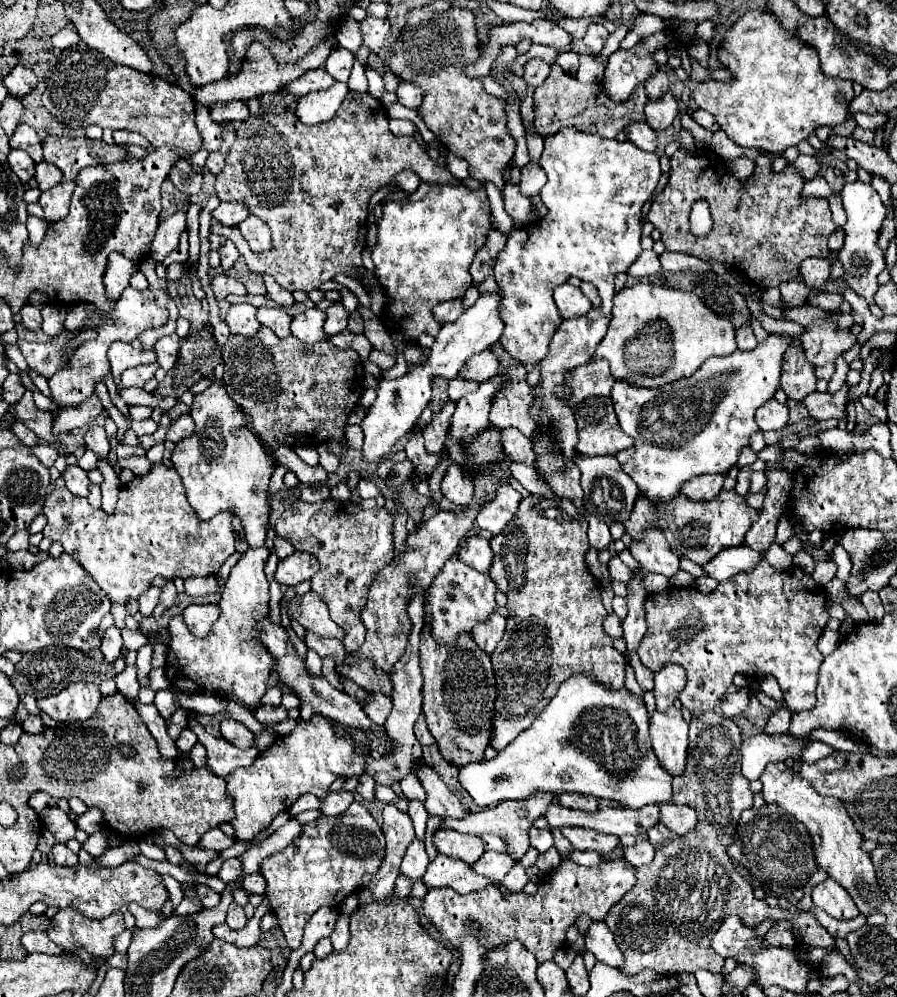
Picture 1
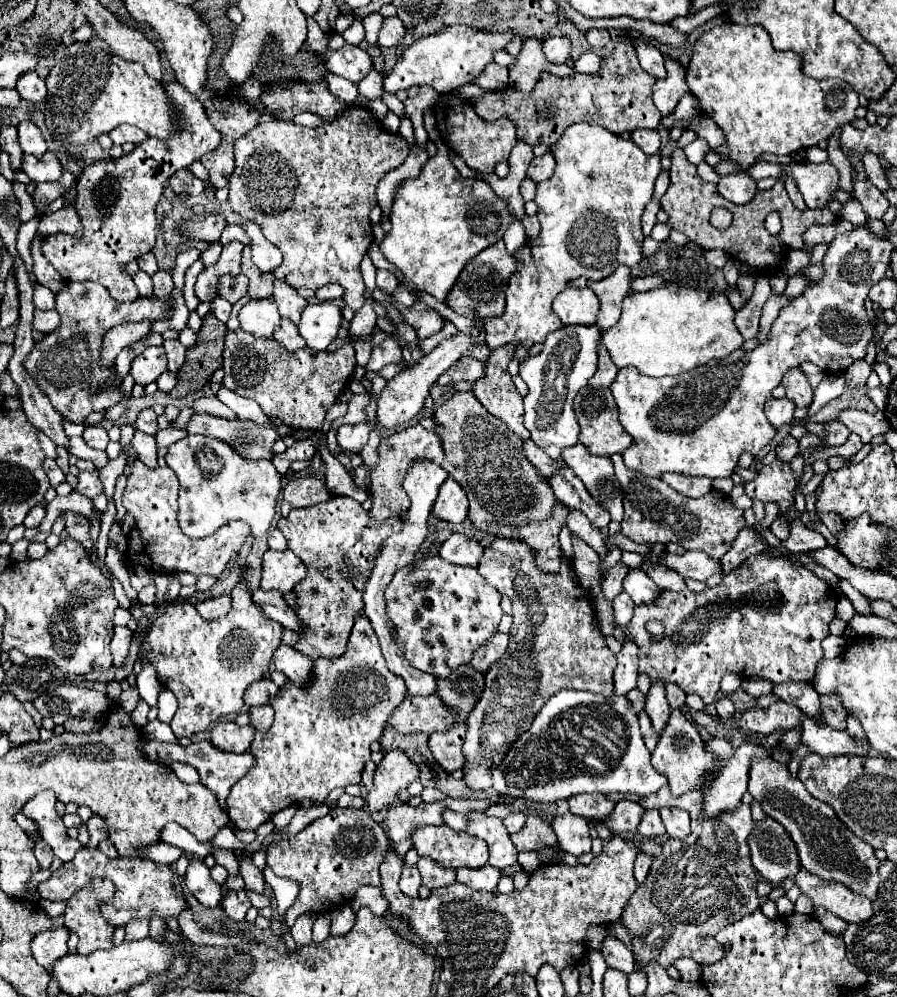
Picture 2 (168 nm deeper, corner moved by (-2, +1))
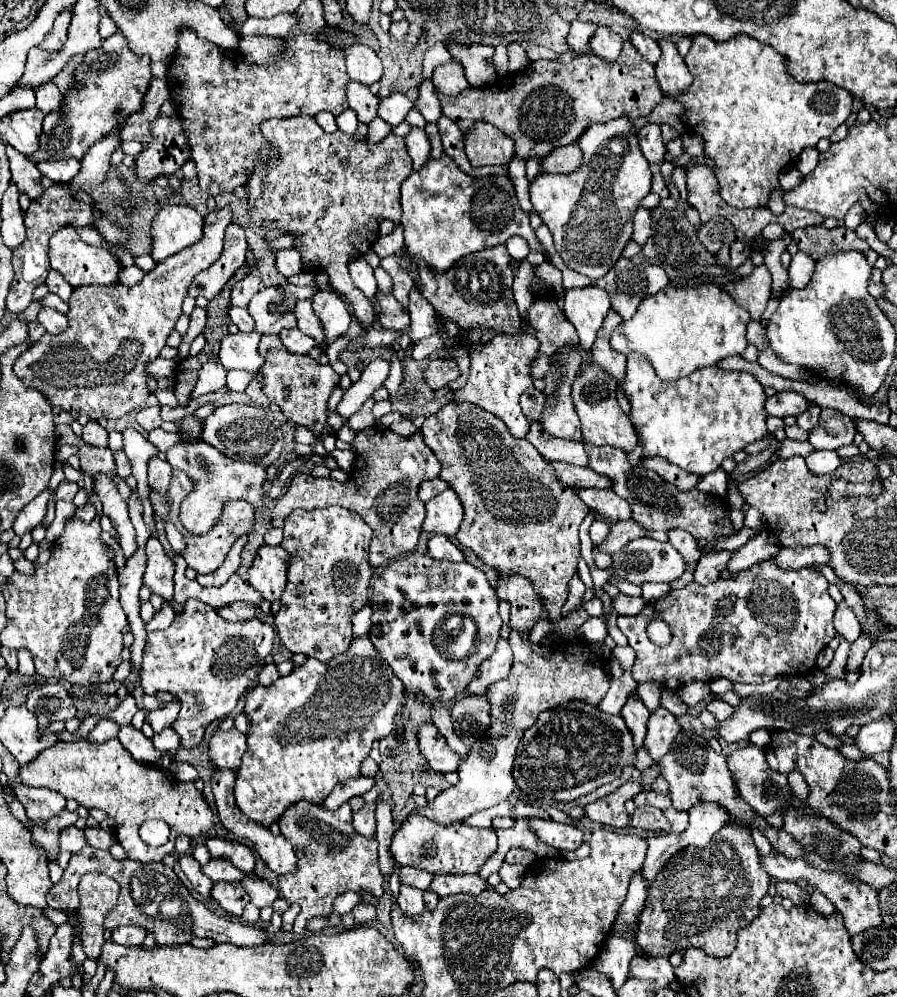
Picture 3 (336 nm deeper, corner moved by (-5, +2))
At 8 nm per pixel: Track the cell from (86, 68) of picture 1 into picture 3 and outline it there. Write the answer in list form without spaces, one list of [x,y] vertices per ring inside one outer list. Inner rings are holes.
[[[116,32],[104,40],[100,50],[90,50],[90,54],[84,54],[84,60],[76,72],[76,84],[70,88],[70,92],[66,92],[66,106],[62,106],[58,114],[46,114],[40,148],[28,156],[30,162],[40,164],[44,160],[62,158],[80,160],[98,138],[104,138],[110,130],[114,130],[118,116],[110,114],[116,108],[130,116],[134,110],[138,110],[138,106],[142,106],[142,94],[146,94],[150,78],[150,58],[134,54],[126,44],[124,34]]]

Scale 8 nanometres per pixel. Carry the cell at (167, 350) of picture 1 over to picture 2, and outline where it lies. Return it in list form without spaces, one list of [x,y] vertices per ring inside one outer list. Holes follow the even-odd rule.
[[[173,339],[173,341],[163,341],[163,347],[165,347],[165,351],[167,351],[169,371],[177,373],[179,367],[183,365],[183,361],[185,361],[185,347],[183,347],[177,339]]]

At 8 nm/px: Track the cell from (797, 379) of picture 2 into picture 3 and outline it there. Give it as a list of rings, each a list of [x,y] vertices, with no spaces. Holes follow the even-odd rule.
[[[812,404],[806,414],[800,414],[800,416],[796,418],[796,426],[800,426],[800,428],[806,430],[806,432],[810,432],[812,428],[818,426],[818,416],[820,416],[820,408],[818,408],[816,404]]]

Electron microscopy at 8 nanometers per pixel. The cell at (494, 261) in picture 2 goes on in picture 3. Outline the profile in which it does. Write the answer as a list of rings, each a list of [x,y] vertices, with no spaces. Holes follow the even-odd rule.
[[[504,244],[480,250],[478,254],[468,254],[446,272],[434,272],[426,262],[414,256],[408,258],[418,268],[418,288],[422,296],[434,306],[438,316],[456,322],[464,332],[474,328],[492,328],[496,330],[494,334],[514,336],[520,330],[520,316],[512,296],[512,280],[520,262],[510,258]]]

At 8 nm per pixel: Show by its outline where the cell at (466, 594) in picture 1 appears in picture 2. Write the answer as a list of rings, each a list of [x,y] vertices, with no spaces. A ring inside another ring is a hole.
[[[441,557],[427,559],[415,571],[399,569],[385,589],[385,599],[409,665],[435,677],[447,677],[453,667],[469,663],[473,651],[497,631],[503,615],[499,591],[475,567],[453,565]]]

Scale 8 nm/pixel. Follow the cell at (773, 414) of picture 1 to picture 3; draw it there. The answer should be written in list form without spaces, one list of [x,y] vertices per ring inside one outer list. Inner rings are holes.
[[[780,390],[766,400],[766,412],[778,418],[798,416],[804,410],[808,410],[808,406],[810,406],[810,400],[794,390]]]

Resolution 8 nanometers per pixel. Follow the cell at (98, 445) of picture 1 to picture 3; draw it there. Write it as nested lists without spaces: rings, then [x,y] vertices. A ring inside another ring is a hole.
[[[90,420],[90,422],[84,426],[82,440],[84,440],[86,444],[90,444],[90,446],[106,448],[106,446],[108,446],[108,432],[106,432],[96,420]]]

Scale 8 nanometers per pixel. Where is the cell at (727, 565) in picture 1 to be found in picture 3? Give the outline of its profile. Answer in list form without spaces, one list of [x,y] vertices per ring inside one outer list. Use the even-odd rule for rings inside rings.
[[[644,536],[644,538],[628,542],[622,550],[612,554],[610,568],[612,568],[612,576],[640,586],[644,582],[672,582],[682,576],[686,564],[684,564],[682,556],[678,554],[678,550],[672,548],[670,542],[658,542],[654,538]]]

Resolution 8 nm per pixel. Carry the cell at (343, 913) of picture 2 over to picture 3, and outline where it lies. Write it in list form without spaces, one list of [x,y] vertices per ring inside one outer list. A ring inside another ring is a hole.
[[[358,904],[354,910],[352,910],[352,914],[354,914],[354,920],[356,920],[356,924],[368,924],[368,922],[372,922],[372,920],[376,920],[376,908],[372,906],[372,904]]]

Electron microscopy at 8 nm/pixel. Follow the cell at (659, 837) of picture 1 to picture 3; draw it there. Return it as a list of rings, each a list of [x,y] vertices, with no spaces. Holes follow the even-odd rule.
[[[652,806],[636,808],[630,818],[632,818],[630,824],[640,830],[668,830],[666,816],[662,814],[662,810],[652,808]]]

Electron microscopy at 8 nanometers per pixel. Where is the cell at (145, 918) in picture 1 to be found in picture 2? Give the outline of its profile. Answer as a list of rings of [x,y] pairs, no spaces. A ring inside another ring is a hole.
[[[133,919],[131,923],[125,925],[125,931],[127,931],[125,935],[127,941],[133,941],[133,939],[139,941],[149,935],[149,919]]]

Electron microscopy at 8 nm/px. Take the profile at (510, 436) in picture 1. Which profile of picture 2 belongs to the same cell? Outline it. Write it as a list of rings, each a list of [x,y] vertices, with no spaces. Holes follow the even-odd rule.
[[[531,439],[523,441],[523,453],[525,453],[525,457],[533,463],[533,467],[535,467],[543,477],[549,477],[549,475],[555,473],[555,467],[557,467],[557,465],[555,465],[539,447],[535,447],[535,443],[533,443]]]

